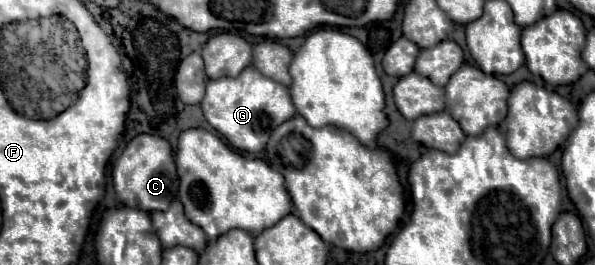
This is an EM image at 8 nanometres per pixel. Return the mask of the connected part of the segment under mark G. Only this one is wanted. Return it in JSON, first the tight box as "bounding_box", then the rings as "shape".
{"bounding_box":[202,66,296,152],"shape":[[[248,66],[236,78],[208,80],[202,112],[212,128],[216,128],[218,134],[222,134],[234,148],[260,152],[264,150],[274,126],[278,126],[278,122],[284,122],[286,118],[292,118],[296,110],[286,86],[266,78],[264,74],[258,74],[254,66]]]}

